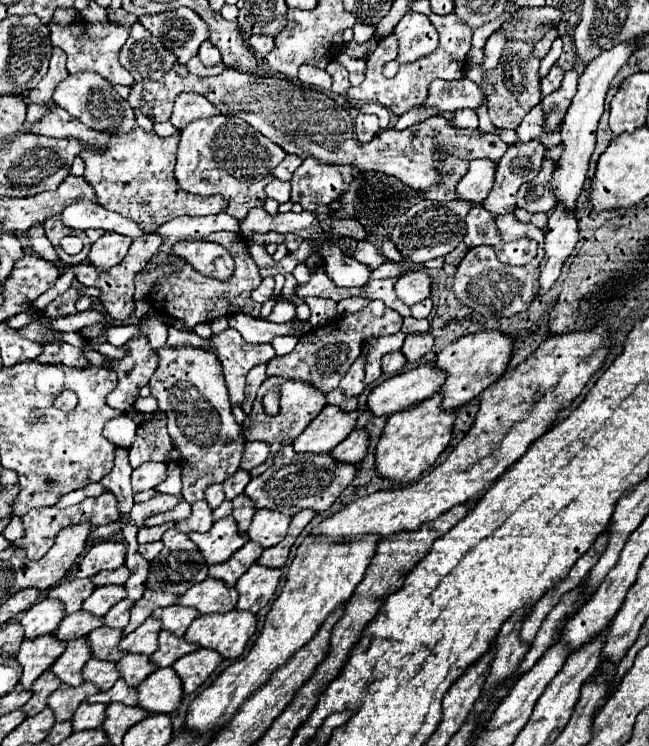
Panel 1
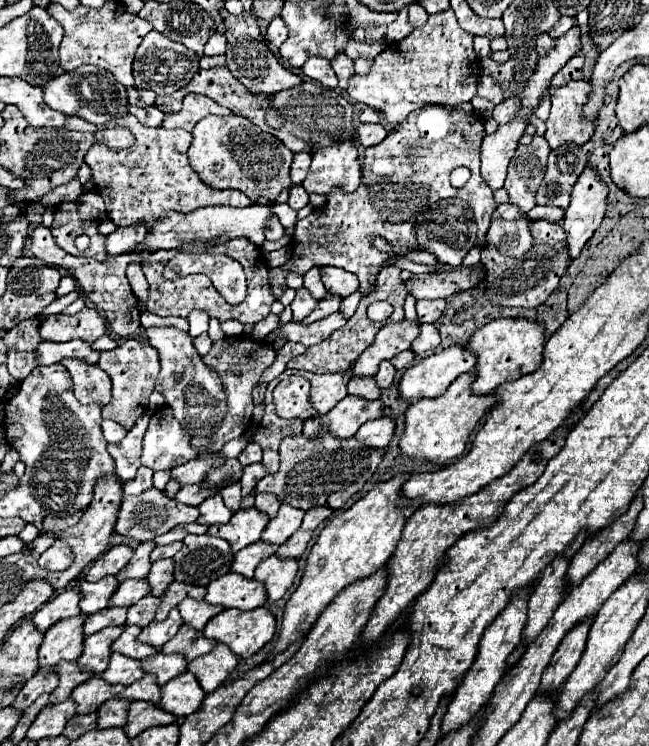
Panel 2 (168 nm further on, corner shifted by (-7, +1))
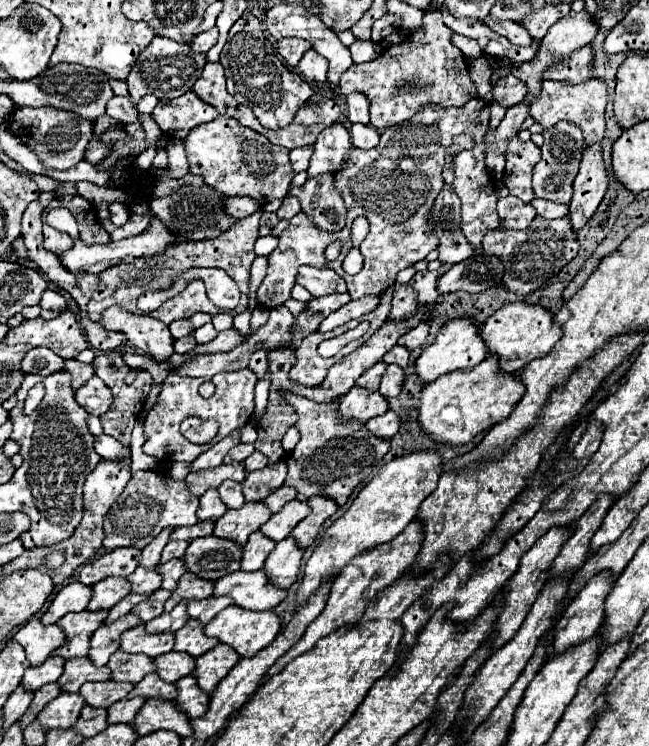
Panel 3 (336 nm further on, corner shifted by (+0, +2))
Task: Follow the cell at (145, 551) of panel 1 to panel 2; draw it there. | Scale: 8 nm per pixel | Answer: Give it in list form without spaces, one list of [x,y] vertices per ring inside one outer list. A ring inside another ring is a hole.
[[[174,542],[174,544],[168,544],[168,546],[158,546],[154,552],[152,552],[152,560],[160,560],[160,558],[172,558],[178,550],[182,548],[182,542]]]

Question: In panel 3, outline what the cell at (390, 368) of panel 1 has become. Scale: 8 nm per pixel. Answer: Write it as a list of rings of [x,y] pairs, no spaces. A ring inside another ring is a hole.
[[[395,345],[383,357],[383,363],[397,363],[399,367],[407,367],[407,361],[409,361],[409,351],[405,347],[401,347],[401,345]]]

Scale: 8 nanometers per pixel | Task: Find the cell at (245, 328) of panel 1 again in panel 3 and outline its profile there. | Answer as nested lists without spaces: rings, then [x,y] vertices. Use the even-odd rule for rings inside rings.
[[[367,295],[367,297],[361,297],[357,301],[349,301],[347,305],[343,305],[341,309],[333,311],[321,325],[319,325],[319,333],[325,333],[325,331],[333,331],[335,327],[351,321],[351,319],[357,319],[369,311],[373,311],[379,303],[379,297],[373,297],[373,295]]]

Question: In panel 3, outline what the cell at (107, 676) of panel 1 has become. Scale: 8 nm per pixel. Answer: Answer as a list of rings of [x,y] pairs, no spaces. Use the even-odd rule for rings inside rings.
[[[115,651],[107,663],[111,669],[111,679],[113,681],[129,681],[129,683],[139,683],[145,675],[155,671],[153,659],[147,655],[131,655],[125,651]]]

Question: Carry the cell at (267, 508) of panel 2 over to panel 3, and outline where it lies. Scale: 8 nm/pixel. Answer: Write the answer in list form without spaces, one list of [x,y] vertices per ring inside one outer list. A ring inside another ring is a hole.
[[[279,487],[279,489],[275,489],[275,491],[273,491],[267,499],[263,499],[263,501],[267,503],[267,509],[269,509],[271,513],[277,513],[287,501],[293,501],[295,495],[297,495],[297,491],[295,491],[293,487]]]

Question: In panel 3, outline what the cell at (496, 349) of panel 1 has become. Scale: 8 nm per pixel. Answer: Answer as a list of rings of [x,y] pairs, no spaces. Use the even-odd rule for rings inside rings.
[[[511,303],[495,311],[483,325],[481,325],[481,339],[489,349],[489,355],[499,357],[499,367],[503,373],[517,375],[525,365],[533,359],[547,355],[555,343],[561,339],[559,327],[553,323],[553,315],[539,305],[527,303]]]

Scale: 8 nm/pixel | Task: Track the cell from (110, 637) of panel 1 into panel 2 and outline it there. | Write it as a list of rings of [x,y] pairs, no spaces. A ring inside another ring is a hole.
[[[126,626],[124,634],[120,634],[120,638],[112,644],[112,650],[126,654],[130,658],[138,658],[138,660],[148,658],[150,654],[158,654],[160,648],[154,648],[154,646],[138,640],[140,632],[142,632],[142,628],[138,628],[138,626]]]

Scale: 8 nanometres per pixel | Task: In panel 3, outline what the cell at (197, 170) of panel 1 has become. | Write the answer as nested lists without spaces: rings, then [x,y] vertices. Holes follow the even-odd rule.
[[[217,117],[215,121],[193,127],[185,139],[189,169],[201,175],[207,185],[223,195],[247,195],[265,205],[273,199],[283,199],[293,179],[289,165],[289,151],[269,143],[257,131],[243,127],[237,119]]]

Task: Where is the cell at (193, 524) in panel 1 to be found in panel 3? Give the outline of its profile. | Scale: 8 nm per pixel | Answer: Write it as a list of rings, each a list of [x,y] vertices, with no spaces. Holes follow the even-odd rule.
[[[217,489],[205,491],[199,497],[199,509],[197,509],[197,519],[199,521],[215,521],[215,519],[221,519],[225,515],[225,511],[227,511],[227,507],[221,501]]]

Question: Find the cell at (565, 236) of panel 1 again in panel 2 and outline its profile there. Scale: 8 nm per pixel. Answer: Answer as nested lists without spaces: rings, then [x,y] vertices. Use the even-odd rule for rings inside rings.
[[[586,166],[584,172],[580,174],[580,180],[574,184],[572,202],[566,208],[562,220],[562,226],[568,234],[568,246],[572,258],[580,254],[584,244],[600,226],[606,212],[606,196],[608,196],[606,182],[594,168]]]

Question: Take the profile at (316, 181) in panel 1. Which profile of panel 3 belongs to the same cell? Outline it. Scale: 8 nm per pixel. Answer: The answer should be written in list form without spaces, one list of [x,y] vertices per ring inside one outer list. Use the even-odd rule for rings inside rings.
[[[341,123],[323,129],[313,145],[311,163],[307,169],[309,179],[321,173],[337,173],[343,167],[351,147],[351,135]]]

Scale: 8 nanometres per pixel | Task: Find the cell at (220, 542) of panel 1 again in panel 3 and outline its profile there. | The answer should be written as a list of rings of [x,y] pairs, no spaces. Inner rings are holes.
[[[245,503],[239,509],[229,509],[221,519],[217,519],[213,535],[231,539],[237,545],[245,545],[249,535],[255,533],[269,517],[271,511],[265,507],[265,503]]]

